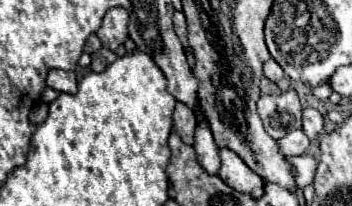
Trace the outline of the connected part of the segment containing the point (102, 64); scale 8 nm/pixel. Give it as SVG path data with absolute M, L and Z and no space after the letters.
M100 48L98 52L94 52L92 54L92 70L94 72L102 72L106 66L110 66L112 62L116 60L116 54L114 52L110 52L110 50L106 50L106 48Z

